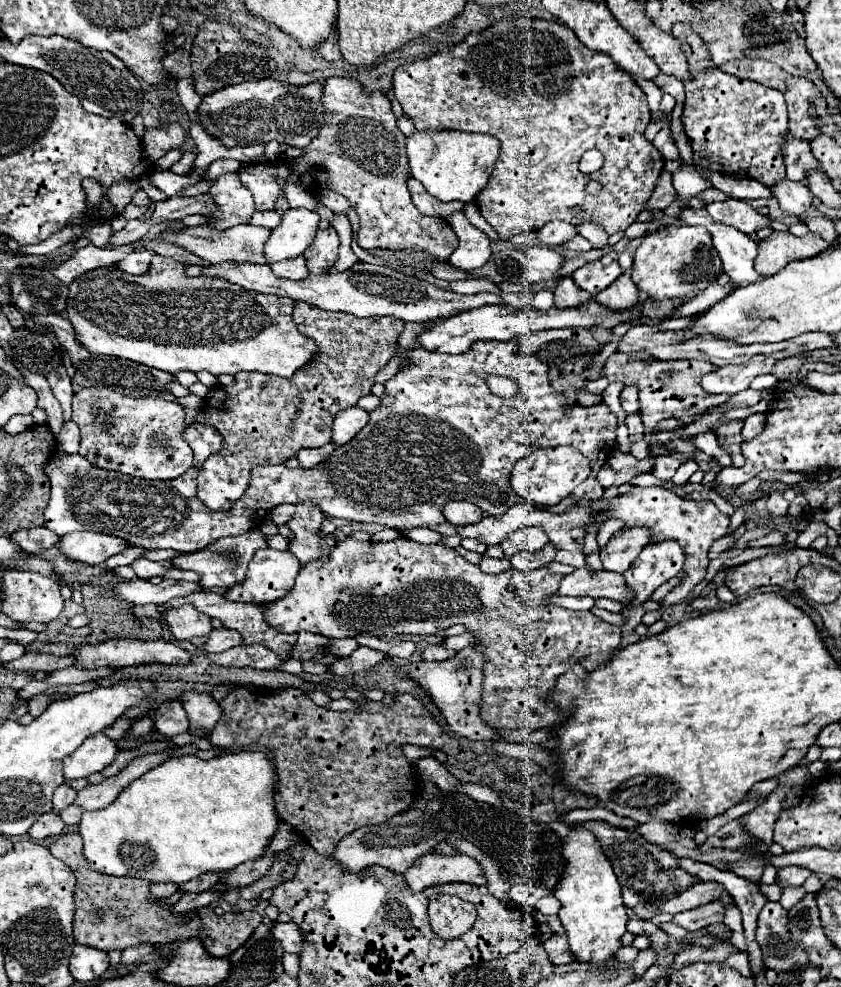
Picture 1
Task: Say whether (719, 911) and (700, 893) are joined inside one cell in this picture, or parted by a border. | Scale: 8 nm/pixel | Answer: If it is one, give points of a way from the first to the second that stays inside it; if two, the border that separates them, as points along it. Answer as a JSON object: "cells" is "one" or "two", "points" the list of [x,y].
{"cells":"two","points":[[674,915],[679,912],[686,912],[706,906],[719,899]]}

